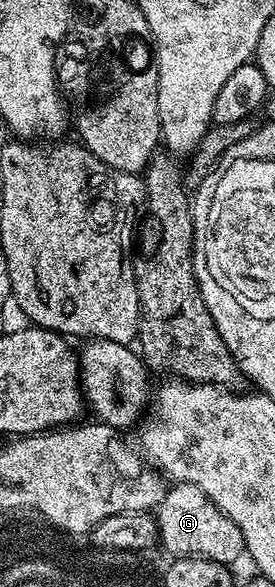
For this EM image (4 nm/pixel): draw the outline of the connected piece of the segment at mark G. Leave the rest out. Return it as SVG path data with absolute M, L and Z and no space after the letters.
M190 482L176 483L170 487L155 510L160 545L174 557L207 558L213 562L234 565L244 555L245 540L242 530L226 517L203 492Z

